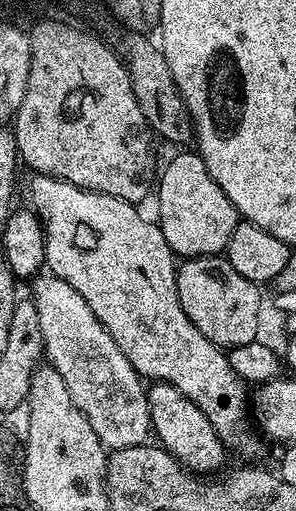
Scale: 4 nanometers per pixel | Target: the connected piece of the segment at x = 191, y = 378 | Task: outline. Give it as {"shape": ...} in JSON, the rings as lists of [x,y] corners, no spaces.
{"shape":[[[34,173],[29,177],[26,199],[31,204],[27,204],[41,221],[42,232],[46,235],[46,267],[49,274],[66,281],[84,297],[92,313],[120,345],[121,352],[128,357],[138,376],[146,381],[167,383],[180,389],[180,393],[184,393],[184,397],[188,397],[188,401],[192,401],[192,405],[196,405],[196,409],[212,421],[212,429],[216,429],[227,448],[239,447],[244,454],[252,454],[258,443],[249,435],[252,419],[248,414],[248,384],[238,376],[236,369],[232,369],[227,352],[208,341],[208,337],[204,337],[204,333],[188,321],[188,313],[184,313],[176,293],[176,256],[168,241],[164,241],[164,233],[157,222],[150,220],[149,223],[135,204],[123,199],[85,191],[50,175]]]}

